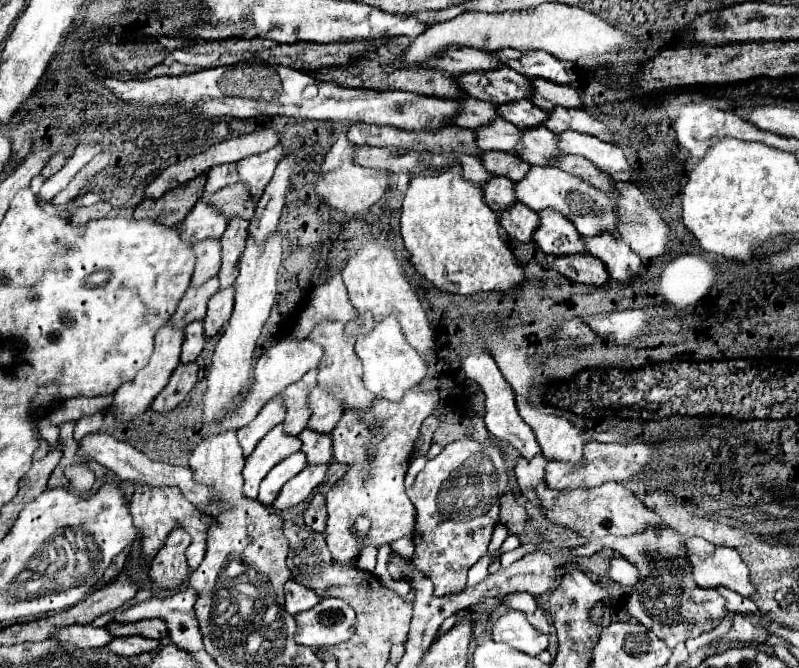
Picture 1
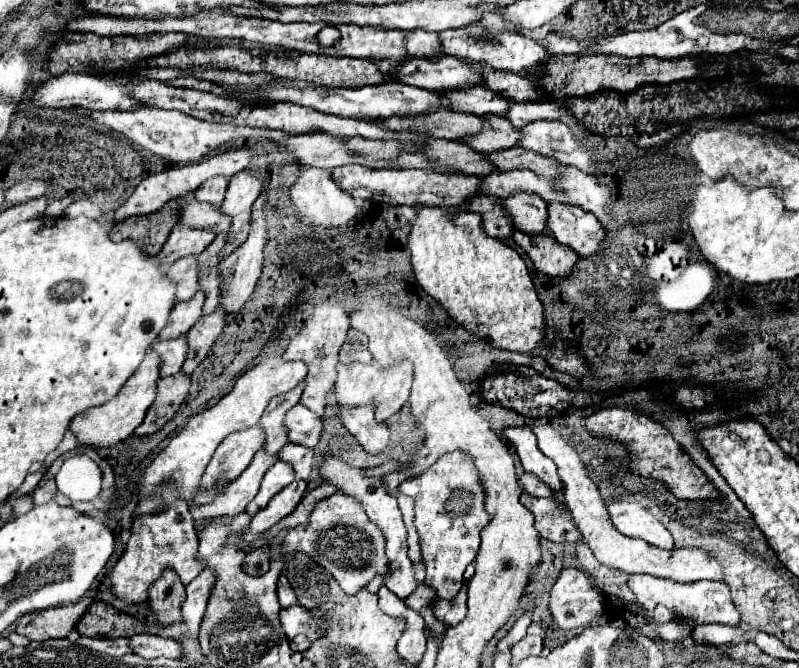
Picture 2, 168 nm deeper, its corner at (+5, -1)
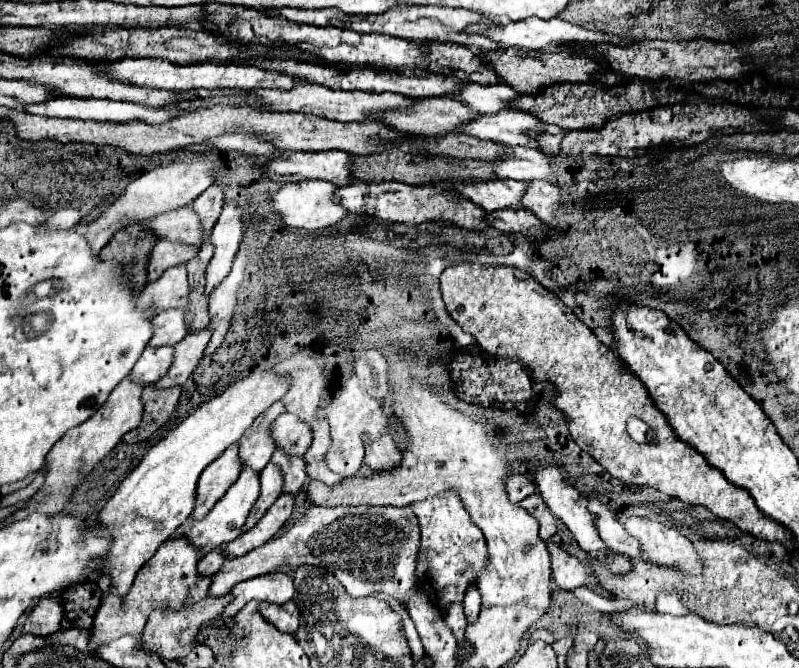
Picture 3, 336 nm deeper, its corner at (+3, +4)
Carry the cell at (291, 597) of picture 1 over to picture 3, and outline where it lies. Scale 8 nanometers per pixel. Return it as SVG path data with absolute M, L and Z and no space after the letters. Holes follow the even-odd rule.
M276 572L276 574L264 574L252 580L244 580L236 584L230 594L234 596L232 602L222 610L220 618L230 620L242 606L246 606L250 600L266 600L272 604L284 604L294 596L294 586L288 574Z

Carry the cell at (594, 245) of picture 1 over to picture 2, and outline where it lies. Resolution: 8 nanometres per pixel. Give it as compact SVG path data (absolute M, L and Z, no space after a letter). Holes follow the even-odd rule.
M560 203L548 205L548 229L552 231L552 235L558 243L568 245L570 249L578 251L580 257L594 257L606 249L604 227L598 223L598 219L592 213L584 213L580 207L560 205Z

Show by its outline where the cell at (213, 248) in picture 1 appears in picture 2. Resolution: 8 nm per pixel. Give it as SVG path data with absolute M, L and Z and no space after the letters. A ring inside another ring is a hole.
M194 255L182 257L168 267L168 277L176 279L176 299L188 301L198 291L198 259Z

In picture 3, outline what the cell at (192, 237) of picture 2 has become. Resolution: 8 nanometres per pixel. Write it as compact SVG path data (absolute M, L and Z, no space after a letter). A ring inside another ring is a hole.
M158 240L152 250L150 250L150 258L148 258L148 280L158 280L164 270L172 268L172 266L180 266L186 264L190 258L194 258L194 254L198 254L196 246L186 246L180 242L170 242L170 240Z

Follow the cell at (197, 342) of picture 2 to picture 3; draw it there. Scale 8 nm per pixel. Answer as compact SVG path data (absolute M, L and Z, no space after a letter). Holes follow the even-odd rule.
M208 328L194 332L194 334L186 334L186 338L182 342L178 342L178 346L174 346L174 362L172 362L170 370L154 386L158 386L158 390L182 386L188 380L188 376L192 374L192 370L196 368L196 364L200 362L210 336L212 334Z

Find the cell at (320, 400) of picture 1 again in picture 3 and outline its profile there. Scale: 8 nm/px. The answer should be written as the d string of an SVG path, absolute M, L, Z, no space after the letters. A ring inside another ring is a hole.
M280 414L276 422L270 424L270 436L276 444L276 448L284 450L290 456L304 456L312 442L310 428L304 426L304 422L298 422L294 414Z

